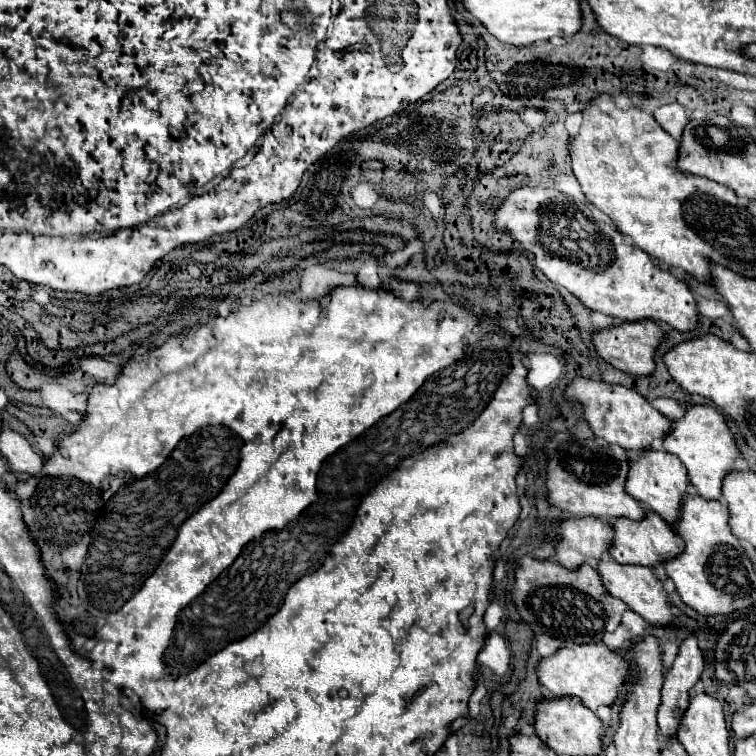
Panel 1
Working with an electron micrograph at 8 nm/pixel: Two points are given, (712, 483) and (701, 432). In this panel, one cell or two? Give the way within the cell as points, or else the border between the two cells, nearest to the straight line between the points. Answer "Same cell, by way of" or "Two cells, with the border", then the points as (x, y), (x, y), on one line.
Same cell, by way of (713, 482)

